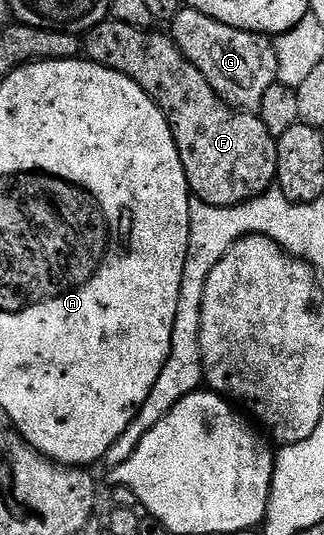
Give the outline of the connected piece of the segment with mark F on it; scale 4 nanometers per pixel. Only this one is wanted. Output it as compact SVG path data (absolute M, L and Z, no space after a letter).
M108 18L82 37L81 48L86 59L109 70L117 70L125 74L125 78L133 78L133 82L137 82L137 86L141 86L141 90L145 90L145 94L157 102L169 122L169 130L173 130L173 142L177 142L177 154L181 154L181 166L185 166L185 178L194 199L214 208L228 208L262 196L276 183L277 140L273 134L269 134L258 114L242 112L240 108L227 105L215 93L213 86L209 86L205 74L201 74L201 70L197 70L197 66L193 66L185 54L181 54L166 31L155 31Z

